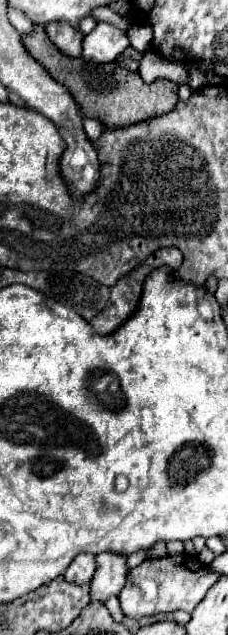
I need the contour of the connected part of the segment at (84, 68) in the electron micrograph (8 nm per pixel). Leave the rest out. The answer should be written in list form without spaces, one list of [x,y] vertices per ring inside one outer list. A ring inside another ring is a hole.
[[[35,24],[33,30],[27,36],[23,36],[23,46],[29,52],[29,56],[35,58],[49,72],[49,76],[55,82],[61,82],[71,92],[71,96],[79,104],[83,116],[95,118],[107,128],[123,128],[123,126],[165,114],[177,104],[177,86],[175,86],[175,82],[171,82],[167,78],[157,78],[155,82],[145,84],[137,72],[121,72],[121,76],[117,76],[119,88],[97,88],[97,66],[89,64],[89,62],[83,64],[81,56],[71,58],[71,56],[63,54],[49,40],[45,26],[41,26],[41,24]],[[159,98],[161,98],[161,102],[159,102]]]

